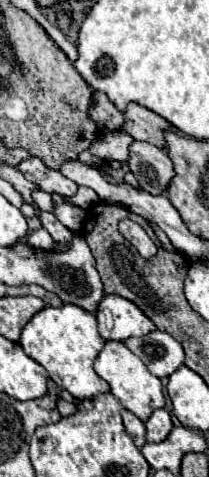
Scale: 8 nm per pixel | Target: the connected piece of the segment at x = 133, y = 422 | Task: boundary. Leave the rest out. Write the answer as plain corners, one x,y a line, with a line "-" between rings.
126,409
122,411
122,419
124,419
124,427
126,427
126,431
132,435
136,447
144,447
144,443
146,443
144,423
142,423
136,415
132,415
130,411
126,411

